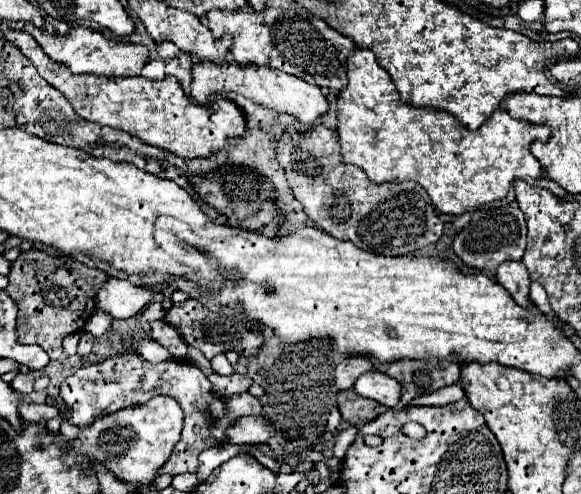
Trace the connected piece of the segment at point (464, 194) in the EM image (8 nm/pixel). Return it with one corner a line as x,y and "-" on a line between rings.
357,49
349,59
347,59
347,77
349,77
349,85
345,89
341,89
339,93
339,101
337,101
337,107
339,107
339,127
337,127
337,133
339,133
339,143
341,143
341,155
345,159
345,163
351,163
359,169
363,169
367,173
367,177
373,181
373,183
401,183
401,181
417,181
431,197
433,201
433,207
439,211
439,213
445,213
445,215
463,215
467,213
469,209
473,207
479,207
479,205
485,205
485,203
491,203
491,201
497,201
497,199
503,199
511,187
511,181
517,181
517,179
539,179
543,175
543,169
541,169
541,163
531,155
529,147
533,141
547,141
549,135
551,135
551,129
547,125
529,125
525,121
517,121
513,119
505,109
497,109
477,131
469,131
465,127
461,127
457,123
457,119
453,119
449,113
445,111
437,111
437,109
417,109
417,107
409,107
405,103
401,103
399,99
399,93
389,77
389,73
377,63
375,55
369,51
369,49

